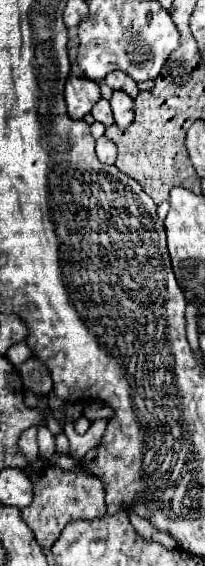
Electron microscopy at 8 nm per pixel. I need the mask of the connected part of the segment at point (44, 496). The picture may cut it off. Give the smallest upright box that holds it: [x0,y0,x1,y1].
[21,466,105,548]

